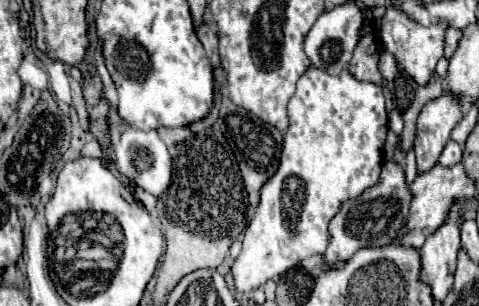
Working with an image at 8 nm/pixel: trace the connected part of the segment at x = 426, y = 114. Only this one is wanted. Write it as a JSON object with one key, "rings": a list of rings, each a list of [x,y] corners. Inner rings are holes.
{"rings":[[[446,92],[424,106],[418,118],[418,130],[414,140],[418,172],[428,172],[438,162],[440,152],[450,140],[450,132],[462,116],[462,106],[456,102],[454,96]]]}

